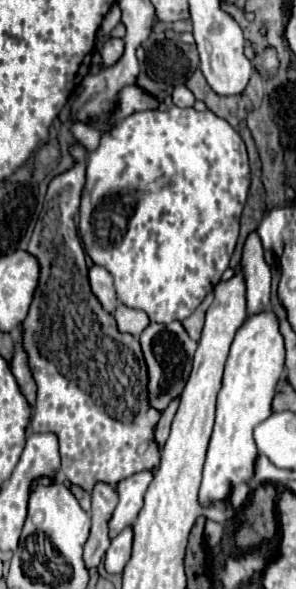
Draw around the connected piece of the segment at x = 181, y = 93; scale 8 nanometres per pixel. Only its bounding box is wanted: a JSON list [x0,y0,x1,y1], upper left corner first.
[173,85,195,107]

